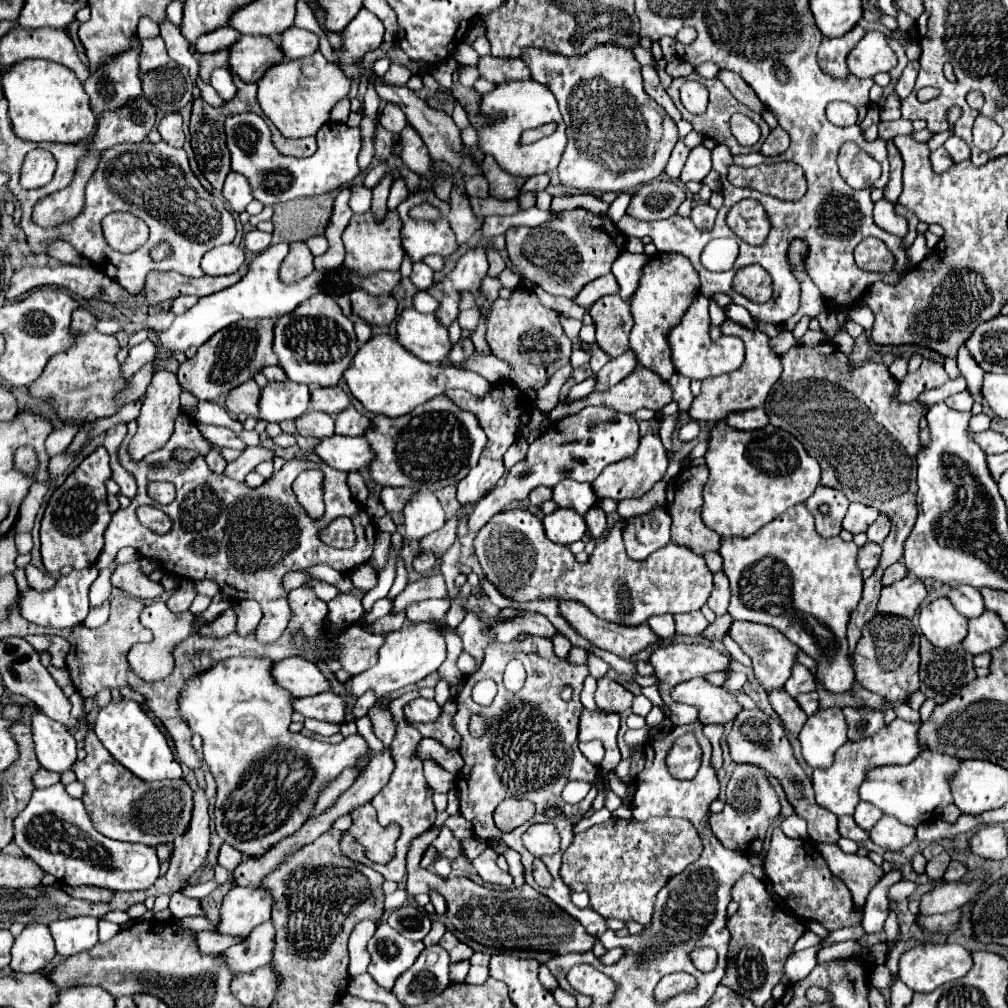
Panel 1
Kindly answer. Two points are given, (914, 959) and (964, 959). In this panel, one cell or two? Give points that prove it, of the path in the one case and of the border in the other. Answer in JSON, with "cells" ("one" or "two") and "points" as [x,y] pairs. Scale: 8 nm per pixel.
{"cells":"one","points":[[939,957]]}

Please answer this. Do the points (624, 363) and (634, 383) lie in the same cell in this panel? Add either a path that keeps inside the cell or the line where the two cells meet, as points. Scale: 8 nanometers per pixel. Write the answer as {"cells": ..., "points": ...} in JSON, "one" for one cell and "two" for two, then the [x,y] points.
{"cells":"two","points":[[594,391],[607,391],[610,387],[620,383],[630,373],[633,373],[634,369],[639,366]]}

